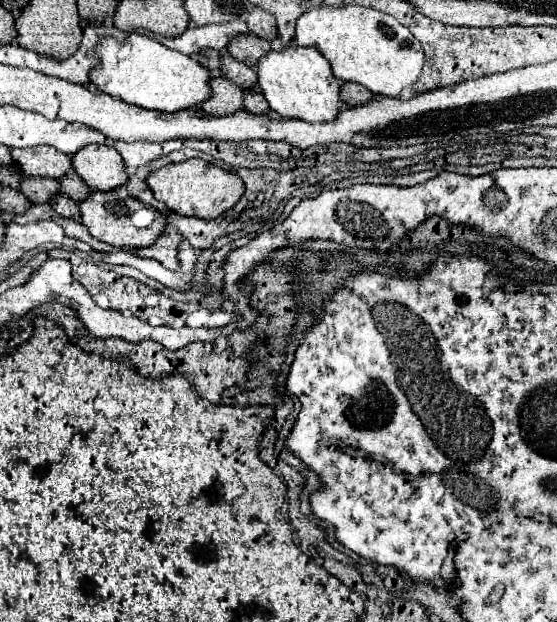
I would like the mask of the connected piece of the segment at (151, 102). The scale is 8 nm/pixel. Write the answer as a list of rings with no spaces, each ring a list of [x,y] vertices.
[[[132,32],[124,40],[110,36],[102,38],[96,54],[100,56],[100,66],[90,72],[92,84],[122,102],[142,106],[146,110],[178,112],[200,108],[200,104],[212,94],[210,72],[202,64],[182,52],[162,46],[148,36]]]

